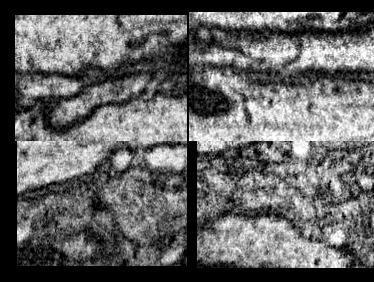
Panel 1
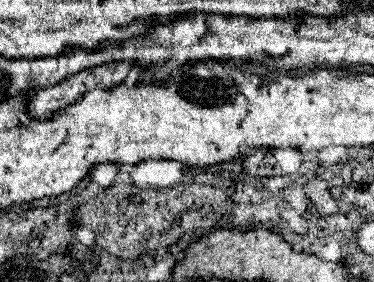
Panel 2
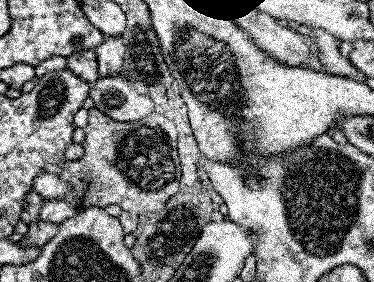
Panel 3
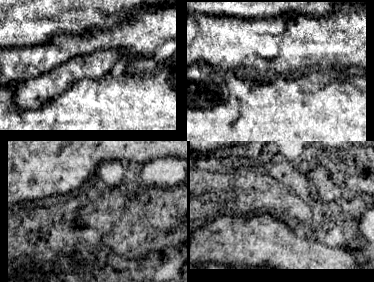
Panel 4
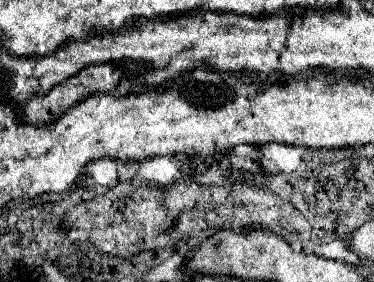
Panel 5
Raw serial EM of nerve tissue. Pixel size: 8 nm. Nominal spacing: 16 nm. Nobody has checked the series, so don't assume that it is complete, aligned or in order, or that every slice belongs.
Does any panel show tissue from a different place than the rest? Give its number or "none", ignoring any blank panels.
3

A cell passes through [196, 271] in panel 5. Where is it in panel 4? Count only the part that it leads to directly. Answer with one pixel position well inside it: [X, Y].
[264, 242]

